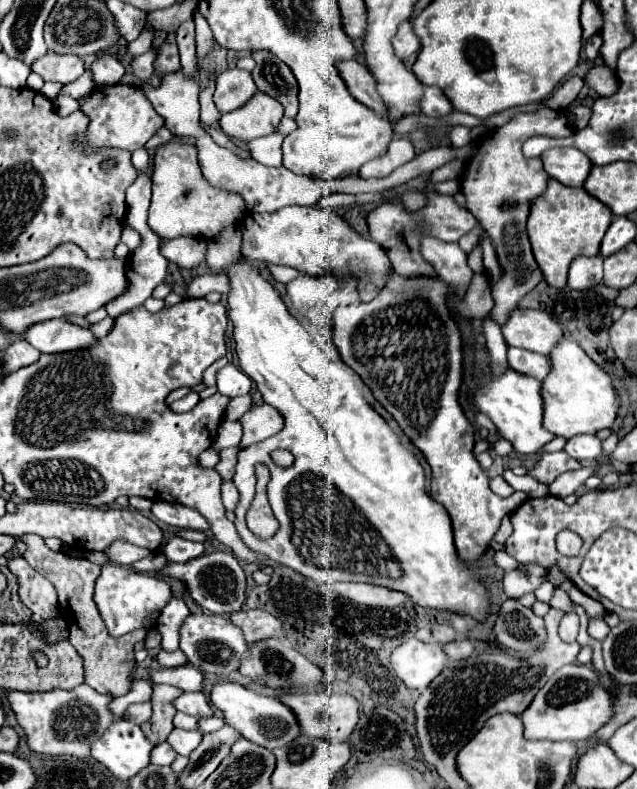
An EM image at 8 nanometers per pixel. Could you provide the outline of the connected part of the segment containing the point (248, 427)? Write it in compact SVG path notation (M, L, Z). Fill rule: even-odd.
M255 403L241 419L239 423L243 425L243 437L239 447L249 447L253 443L265 441L271 435L279 433L283 427L283 417L279 415L279 411L275 411L275 407L267 405L267 403Z

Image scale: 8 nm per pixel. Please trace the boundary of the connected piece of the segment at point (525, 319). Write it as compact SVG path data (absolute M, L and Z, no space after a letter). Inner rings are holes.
M539 309L511 311L507 323L501 329L507 345L523 347L541 355L549 355L553 345L563 337L561 327Z

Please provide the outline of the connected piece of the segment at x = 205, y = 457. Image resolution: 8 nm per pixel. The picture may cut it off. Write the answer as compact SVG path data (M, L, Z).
M209 447L207 451L203 451L203 453L199 455L199 463L201 463L203 467L215 467L215 463L219 463L219 449Z

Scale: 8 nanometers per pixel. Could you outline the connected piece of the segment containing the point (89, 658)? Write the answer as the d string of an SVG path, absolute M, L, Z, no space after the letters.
M29 535L23 559L35 571L39 571L47 581L53 583L57 591L59 613L63 615L71 631L69 641L77 649L77 653L85 659L85 683L103 695L111 695L111 697L125 695L131 687L131 671L135 667L135 663L129 663L135 659L133 645L145 637L145 631L131 631L131 635L121 635L119 639L107 635L107 627L103 627L103 619L93 601L95 579L101 567L89 563L87 559L69 557L65 553L51 551L45 545L43 537L39 535Z

